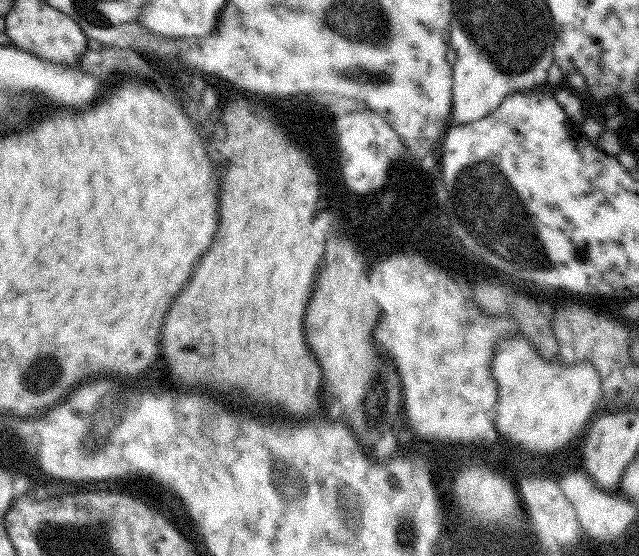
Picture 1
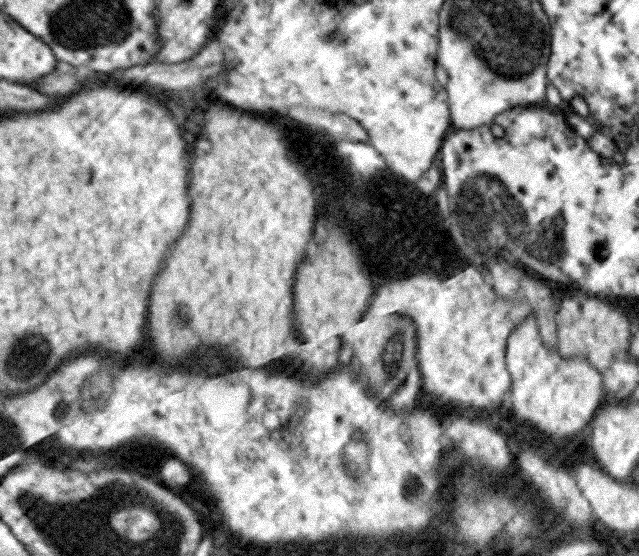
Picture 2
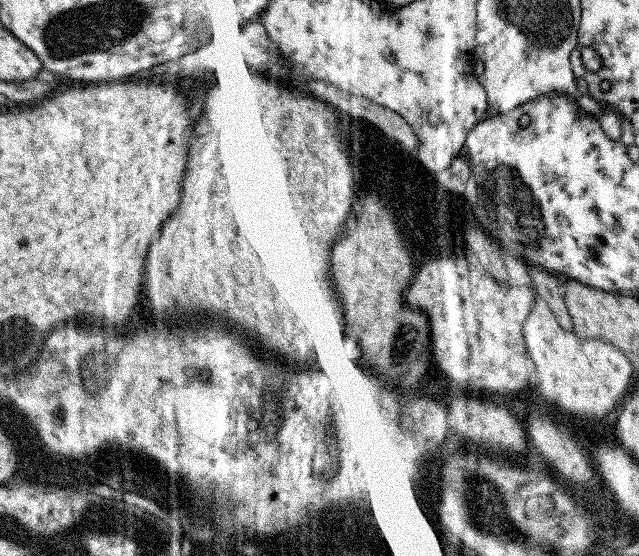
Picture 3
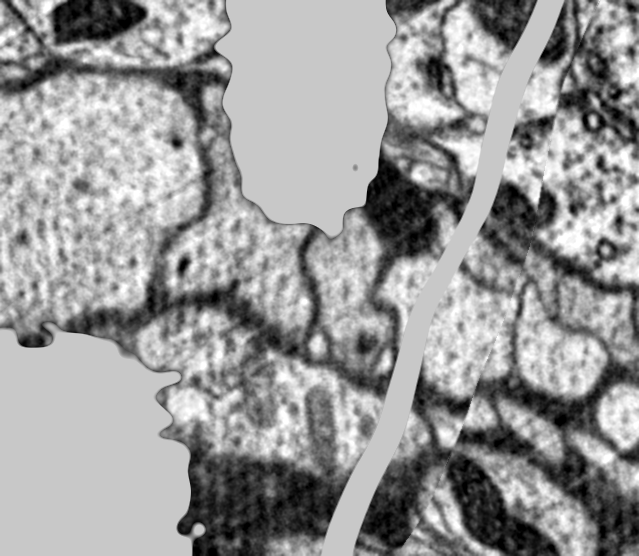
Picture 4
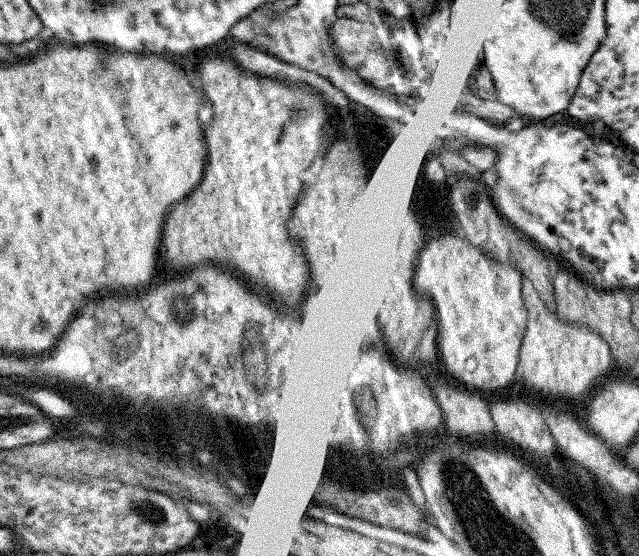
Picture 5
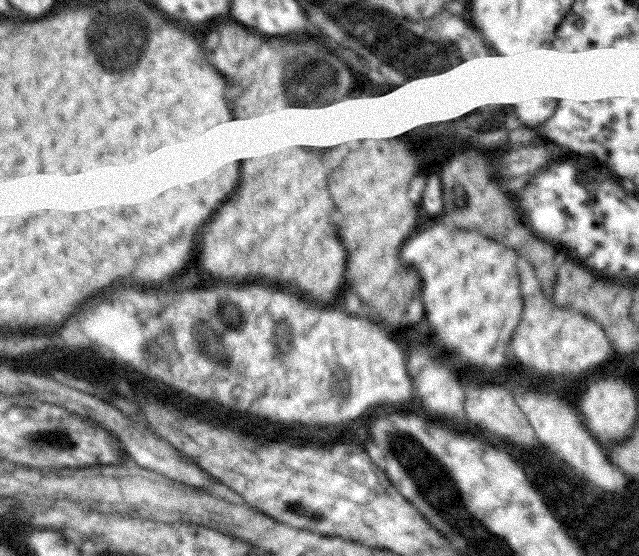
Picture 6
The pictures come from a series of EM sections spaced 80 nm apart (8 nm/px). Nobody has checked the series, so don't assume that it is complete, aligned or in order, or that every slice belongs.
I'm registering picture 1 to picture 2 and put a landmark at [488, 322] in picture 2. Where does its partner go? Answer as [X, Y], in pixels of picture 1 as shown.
[468, 320]

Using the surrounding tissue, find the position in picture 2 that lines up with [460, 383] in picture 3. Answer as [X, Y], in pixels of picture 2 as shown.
[447, 384]

